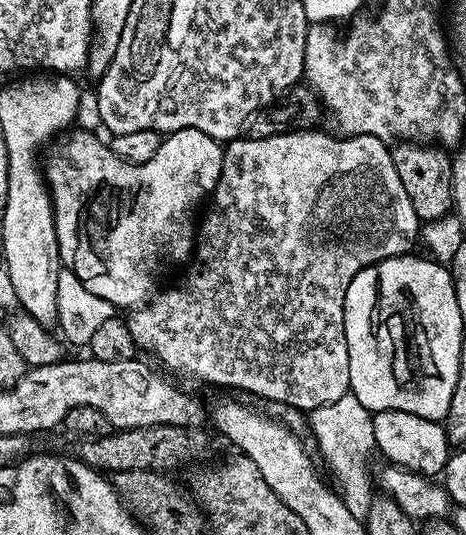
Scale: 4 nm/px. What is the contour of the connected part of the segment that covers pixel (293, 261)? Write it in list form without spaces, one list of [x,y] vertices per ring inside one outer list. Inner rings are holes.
[[[289,129],[282,135],[268,135],[264,139],[234,139],[224,147],[222,173],[207,204],[208,216],[201,227],[199,224],[194,254],[186,267],[188,272],[173,287],[153,294],[147,303],[129,314],[132,316],[127,316],[126,322],[137,348],[144,350],[145,347],[146,350],[153,351],[172,371],[197,375],[198,378],[205,379],[208,383],[217,383],[220,387],[237,387],[238,390],[249,391],[268,403],[285,403],[305,413],[311,413],[314,409],[349,394],[350,353],[344,328],[346,289],[350,289],[350,281],[354,281],[354,277],[362,269],[381,263],[383,259],[393,259],[395,255],[409,254],[413,250],[412,242],[417,242],[421,234],[422,220],[414,213],[410,197],[406,197],[406,189],[398,178],[398,169],[394,169],[392,153],[385,140],[369,135],[337,137],[320,130]]]

